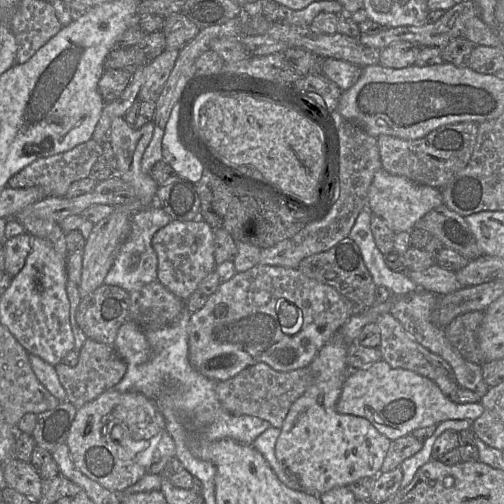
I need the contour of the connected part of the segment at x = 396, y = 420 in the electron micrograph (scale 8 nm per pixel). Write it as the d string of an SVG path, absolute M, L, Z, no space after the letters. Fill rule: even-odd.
M380 359L368 366L351 369L343 383L336 411L367 419L389 440L410 435L414 430L437 425L445 420L479 418L484 408L481 402L455 403L430 379L411 370L392 368Z

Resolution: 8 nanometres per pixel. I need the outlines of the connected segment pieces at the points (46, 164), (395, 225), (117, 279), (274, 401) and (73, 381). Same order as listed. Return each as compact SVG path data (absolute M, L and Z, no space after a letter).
M90 139L71 150L47 157L39 157L18 173L13 175L7 186L16 188L39 187L45 196L64 197L70 185L80 179L90 176L94 163L103 154L103 144Z
M383 168L378 170L373 178L368 192L368 209L381 217L387 226L395 233L410 232L416 222L427 212L443 204L440 189L418 184L403 176L388 173Z
M156 204L136 211L131 217L128 236L122 243L111 269L105 277L104 284L121 287L130 293L140 289L145 284L158 281L158 258L152 247L152 238L159 229L169 224L171 220L171 217Z
M257 363L246 367L232 378L216 382L215 392L222 407L229 413L235 416L255 416L268 421L272 427L281 429L291 405L303 395L312 382L313 375L308 366L280 372L265 363Z
M87 338L79 351L77 364L70 367L60 362L55 366L55 370L66 391L67 400L78 409L118 384L127 371L127 364L118 355L113 345L106 345Z

